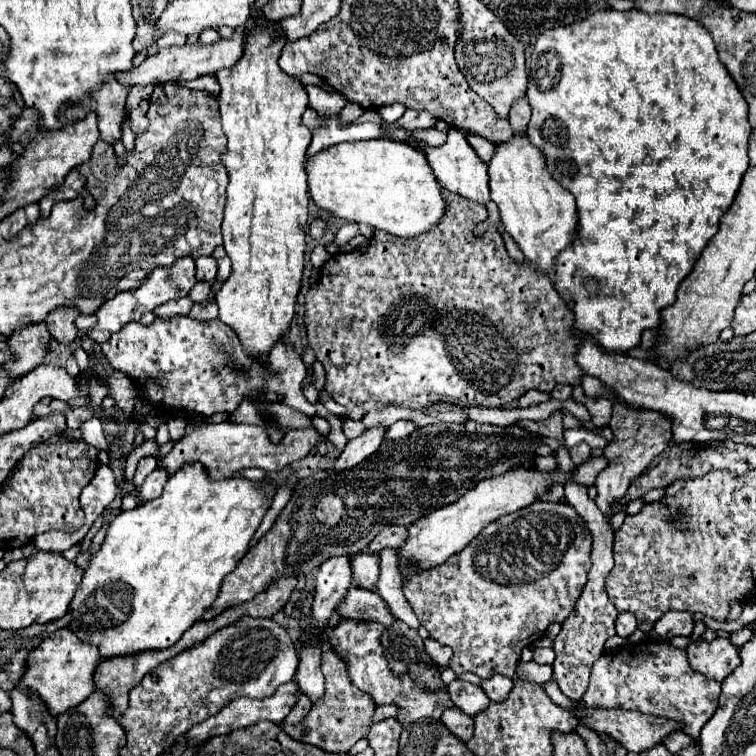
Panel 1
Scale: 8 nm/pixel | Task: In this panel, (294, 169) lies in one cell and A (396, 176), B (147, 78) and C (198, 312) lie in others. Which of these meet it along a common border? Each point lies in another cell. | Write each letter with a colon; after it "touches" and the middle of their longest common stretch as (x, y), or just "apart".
A: touches (306, 178)
B: touches (239, 57)
C: touches (217, 308)

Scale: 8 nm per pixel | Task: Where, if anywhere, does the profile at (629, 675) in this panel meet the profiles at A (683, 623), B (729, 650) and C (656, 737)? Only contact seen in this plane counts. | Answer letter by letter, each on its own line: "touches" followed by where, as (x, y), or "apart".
A: touches (657, 639)
B: touches (698, 670)
C: touches (639, 712)

